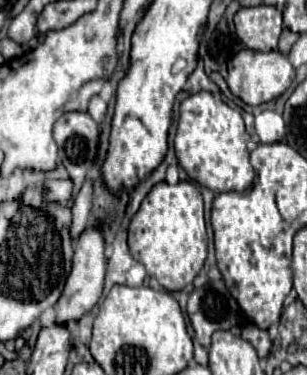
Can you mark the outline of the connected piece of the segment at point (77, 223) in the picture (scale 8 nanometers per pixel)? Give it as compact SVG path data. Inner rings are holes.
M85 181L85 185L81 187L75 205L73 205L73 223L71 223L71 239L77 241L77 235L81 235L81 231L85 231L87 223L89 223L89 211L91 211L91 181Z

